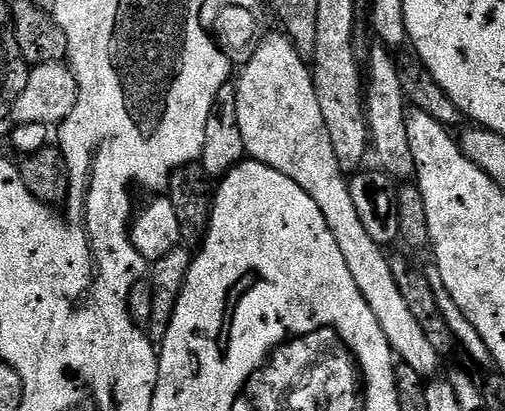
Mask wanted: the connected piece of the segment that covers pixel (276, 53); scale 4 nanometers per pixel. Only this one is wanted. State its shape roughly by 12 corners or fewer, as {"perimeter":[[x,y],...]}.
{"perimeter":[[286,33],[237,74],[246,153],[301,184],[398,361],[439,370]]}

